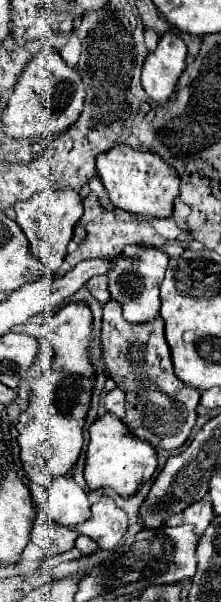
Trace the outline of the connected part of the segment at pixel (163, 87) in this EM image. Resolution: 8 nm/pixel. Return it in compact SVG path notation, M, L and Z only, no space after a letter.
M168 31L160 37L158 47L148 53L142 67L142 87L154 101L166 101L180 73L186 67L186 45L184 41Z

